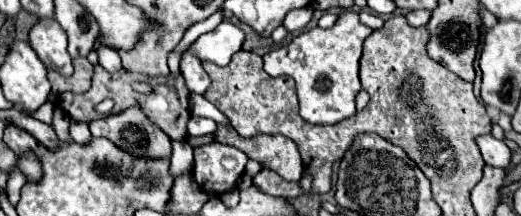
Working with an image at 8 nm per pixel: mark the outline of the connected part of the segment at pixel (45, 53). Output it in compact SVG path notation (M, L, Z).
M40 19L30 29L30 45L40 61L62 75L72 75L72 57L66 51L66 33L54 19Z

